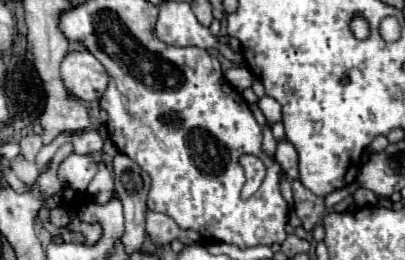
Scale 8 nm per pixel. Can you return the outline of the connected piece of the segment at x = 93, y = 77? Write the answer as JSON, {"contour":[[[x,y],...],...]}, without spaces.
{"contour":[[[87,50],[69,52],[61,62],[61,80],[69,94],[79,100],[99,100],[107,88],[109,74]]]}

